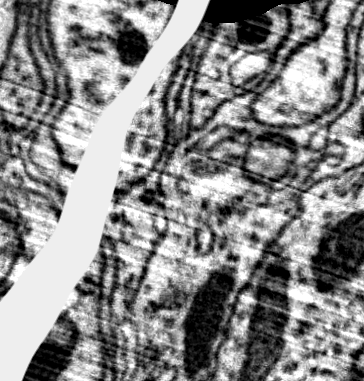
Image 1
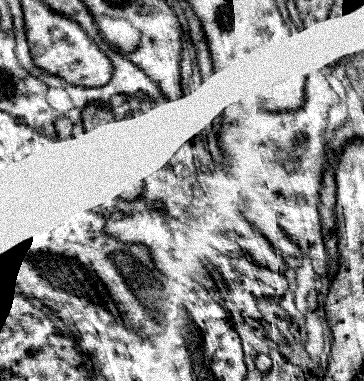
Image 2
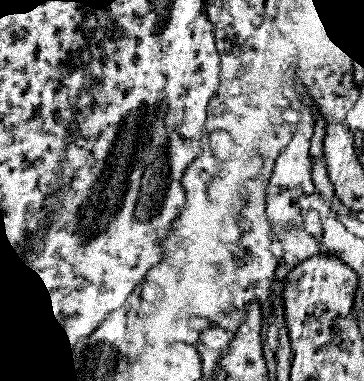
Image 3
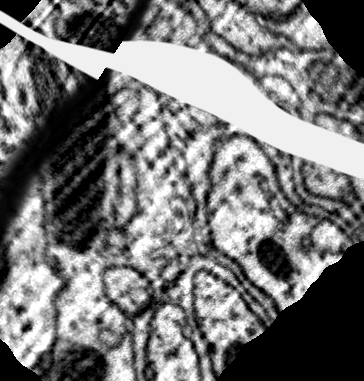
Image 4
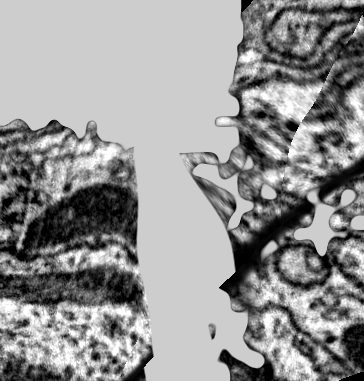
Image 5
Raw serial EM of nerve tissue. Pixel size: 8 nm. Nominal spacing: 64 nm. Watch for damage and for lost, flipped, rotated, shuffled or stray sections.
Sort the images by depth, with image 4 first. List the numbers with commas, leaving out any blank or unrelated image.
4, 5, 1, 2, 3

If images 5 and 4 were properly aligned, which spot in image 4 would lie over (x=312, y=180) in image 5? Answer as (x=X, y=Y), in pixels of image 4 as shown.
(x=230, y=223)

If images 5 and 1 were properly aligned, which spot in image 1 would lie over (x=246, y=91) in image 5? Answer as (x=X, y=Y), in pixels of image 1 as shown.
(x=69, y=163)

